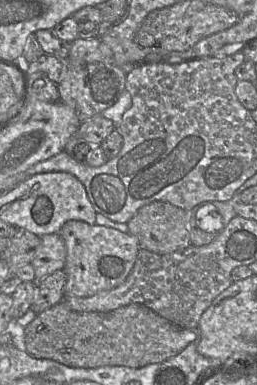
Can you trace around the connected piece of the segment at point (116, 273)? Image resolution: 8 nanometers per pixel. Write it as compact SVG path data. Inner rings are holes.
M80 220L66 222L58 233L66 245L65 296L90 297L121 285L131 273L140 250L137 238L131 233Z

